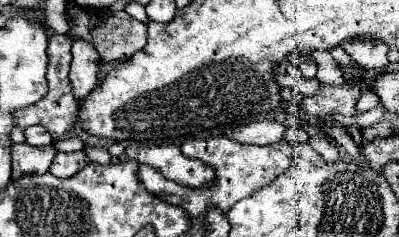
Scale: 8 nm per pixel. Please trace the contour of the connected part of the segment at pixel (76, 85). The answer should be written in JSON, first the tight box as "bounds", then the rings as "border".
{"bounds":[69,41,101,99],"border":[[[73,41],[71,53],[73,53],[73,61],[71,61],[69,79],[73,85],[73,95],[77,99],[83,99],[97,85],[101,57],[95,45],[87,41]]]}

